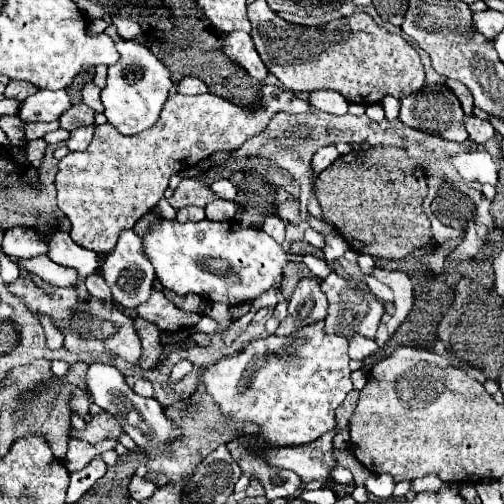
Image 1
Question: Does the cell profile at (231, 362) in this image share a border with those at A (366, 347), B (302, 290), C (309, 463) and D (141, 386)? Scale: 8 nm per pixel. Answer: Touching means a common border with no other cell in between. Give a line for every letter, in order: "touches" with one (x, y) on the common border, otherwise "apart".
A: touches (348, 350)
B: touches (299, 328)
C: touches (301, 444)
D: apart

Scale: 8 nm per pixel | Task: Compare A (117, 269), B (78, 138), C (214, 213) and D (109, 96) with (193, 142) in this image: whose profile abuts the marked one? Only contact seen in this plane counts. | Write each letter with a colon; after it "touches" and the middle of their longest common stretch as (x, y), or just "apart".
A: touches (117, 239)
B: touches (89, 142)
C: apart
D: touches (140, 131)

